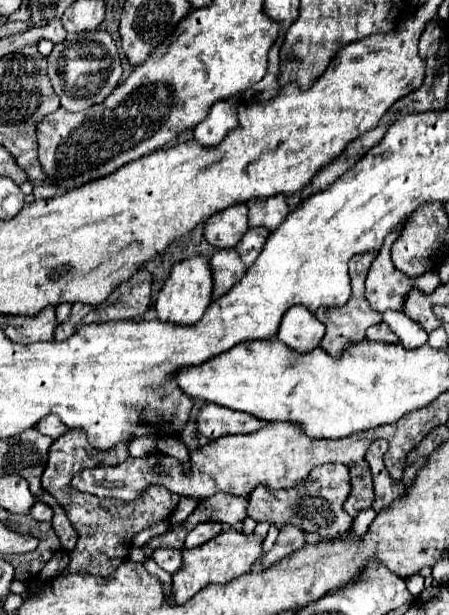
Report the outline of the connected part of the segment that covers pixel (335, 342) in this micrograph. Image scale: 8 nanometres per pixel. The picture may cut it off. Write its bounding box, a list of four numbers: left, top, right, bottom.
[321,252,381,356]

